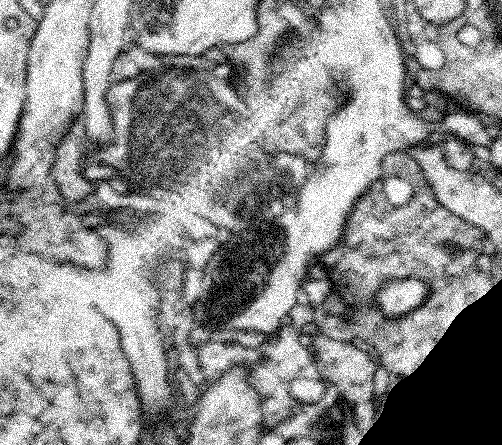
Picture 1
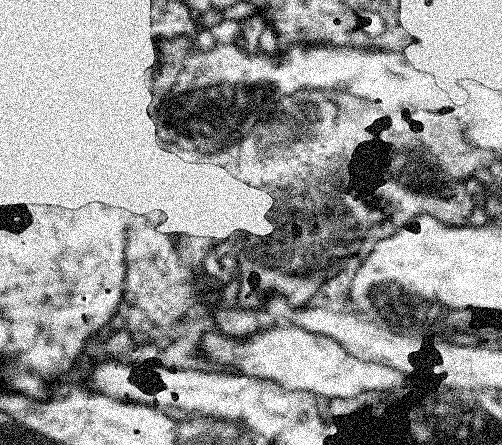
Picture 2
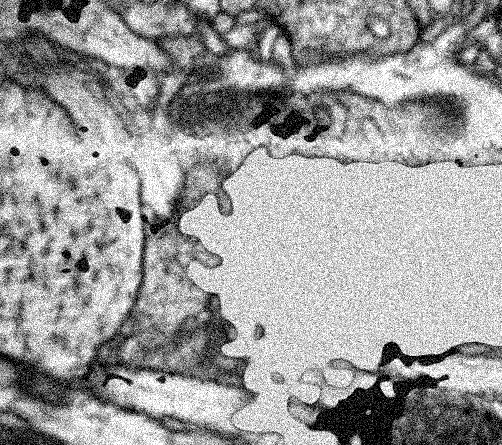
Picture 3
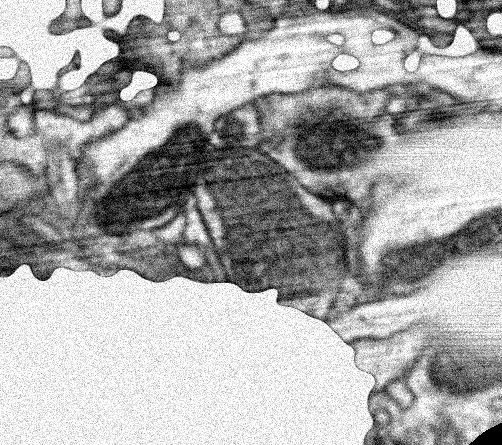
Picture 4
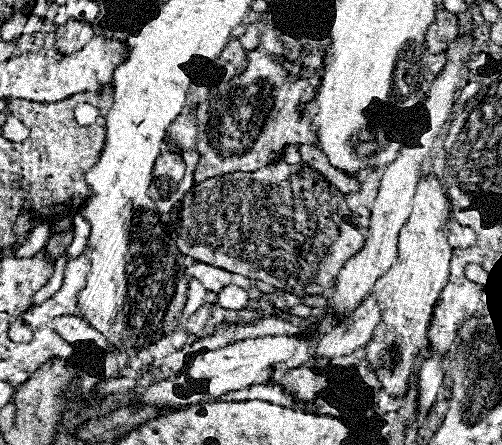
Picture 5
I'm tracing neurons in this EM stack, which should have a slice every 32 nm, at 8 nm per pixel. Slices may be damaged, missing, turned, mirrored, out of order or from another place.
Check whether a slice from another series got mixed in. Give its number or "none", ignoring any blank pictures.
none

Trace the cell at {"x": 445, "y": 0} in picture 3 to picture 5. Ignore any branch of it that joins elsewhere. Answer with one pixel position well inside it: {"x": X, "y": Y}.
{"x": 73, "y": 35}

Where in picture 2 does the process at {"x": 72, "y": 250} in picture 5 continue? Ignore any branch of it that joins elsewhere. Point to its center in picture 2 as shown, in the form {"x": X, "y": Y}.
{"x": 253, "y": 30}

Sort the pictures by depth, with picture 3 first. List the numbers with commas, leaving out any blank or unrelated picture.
3, 2, 1, 4, 5

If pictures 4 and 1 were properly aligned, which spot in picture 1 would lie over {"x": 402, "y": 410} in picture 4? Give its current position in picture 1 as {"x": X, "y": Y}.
{"x": 17, "y": 3}

